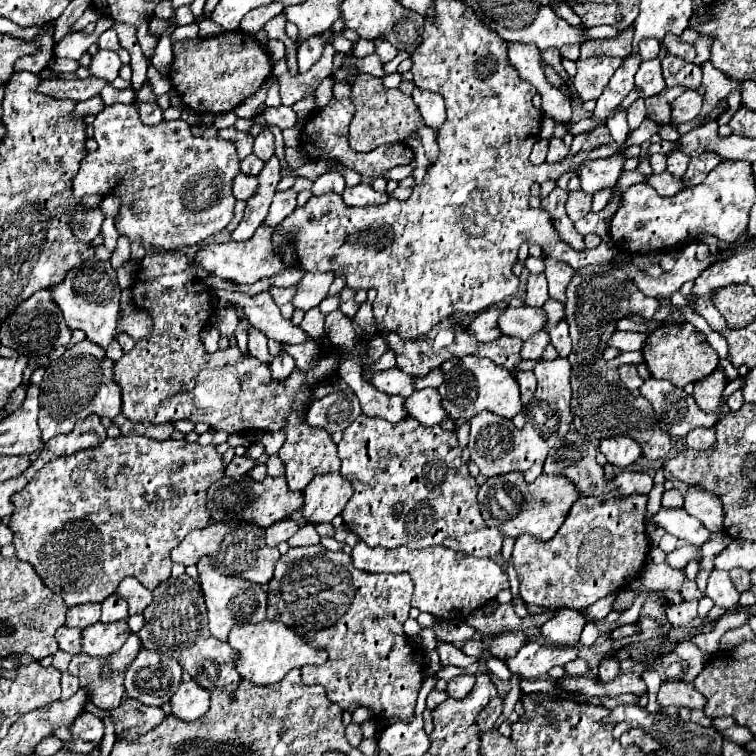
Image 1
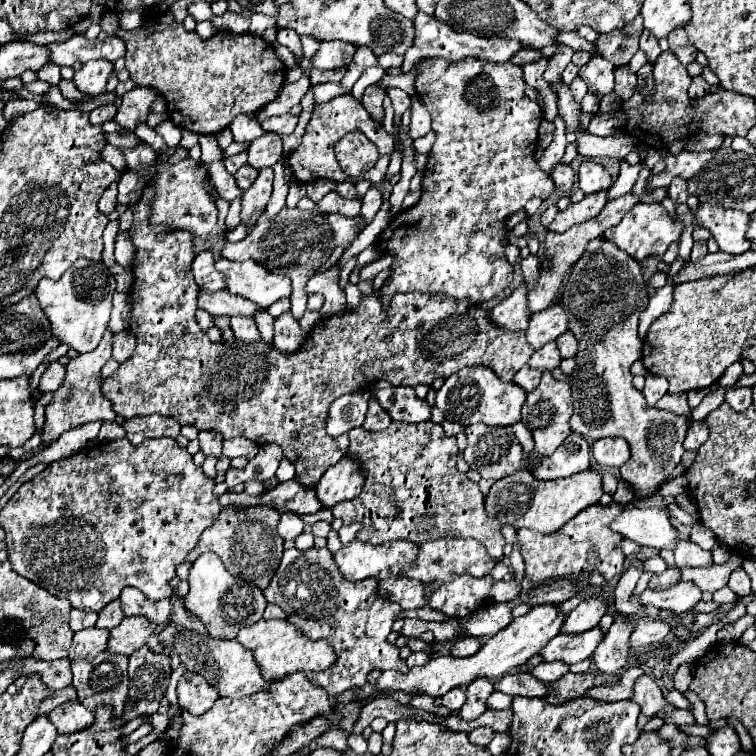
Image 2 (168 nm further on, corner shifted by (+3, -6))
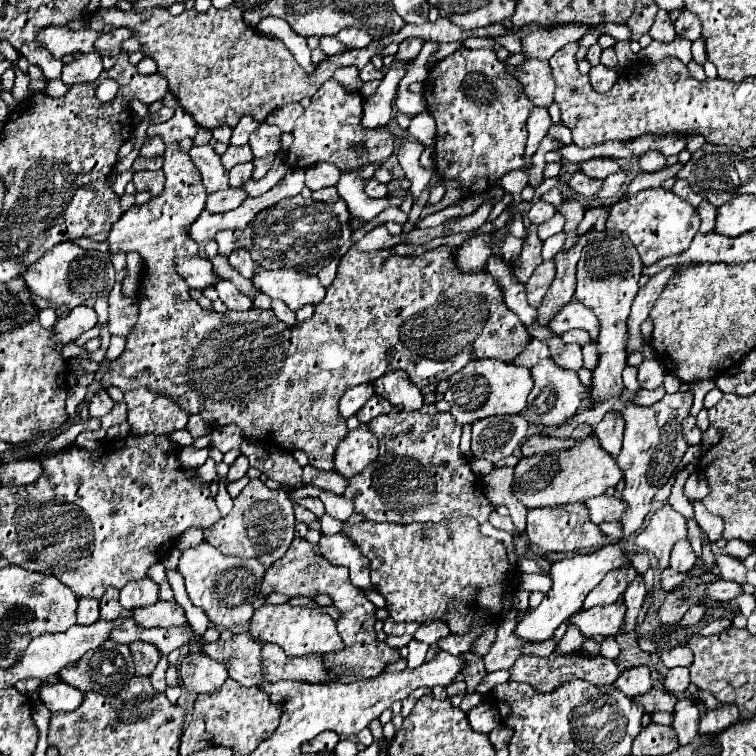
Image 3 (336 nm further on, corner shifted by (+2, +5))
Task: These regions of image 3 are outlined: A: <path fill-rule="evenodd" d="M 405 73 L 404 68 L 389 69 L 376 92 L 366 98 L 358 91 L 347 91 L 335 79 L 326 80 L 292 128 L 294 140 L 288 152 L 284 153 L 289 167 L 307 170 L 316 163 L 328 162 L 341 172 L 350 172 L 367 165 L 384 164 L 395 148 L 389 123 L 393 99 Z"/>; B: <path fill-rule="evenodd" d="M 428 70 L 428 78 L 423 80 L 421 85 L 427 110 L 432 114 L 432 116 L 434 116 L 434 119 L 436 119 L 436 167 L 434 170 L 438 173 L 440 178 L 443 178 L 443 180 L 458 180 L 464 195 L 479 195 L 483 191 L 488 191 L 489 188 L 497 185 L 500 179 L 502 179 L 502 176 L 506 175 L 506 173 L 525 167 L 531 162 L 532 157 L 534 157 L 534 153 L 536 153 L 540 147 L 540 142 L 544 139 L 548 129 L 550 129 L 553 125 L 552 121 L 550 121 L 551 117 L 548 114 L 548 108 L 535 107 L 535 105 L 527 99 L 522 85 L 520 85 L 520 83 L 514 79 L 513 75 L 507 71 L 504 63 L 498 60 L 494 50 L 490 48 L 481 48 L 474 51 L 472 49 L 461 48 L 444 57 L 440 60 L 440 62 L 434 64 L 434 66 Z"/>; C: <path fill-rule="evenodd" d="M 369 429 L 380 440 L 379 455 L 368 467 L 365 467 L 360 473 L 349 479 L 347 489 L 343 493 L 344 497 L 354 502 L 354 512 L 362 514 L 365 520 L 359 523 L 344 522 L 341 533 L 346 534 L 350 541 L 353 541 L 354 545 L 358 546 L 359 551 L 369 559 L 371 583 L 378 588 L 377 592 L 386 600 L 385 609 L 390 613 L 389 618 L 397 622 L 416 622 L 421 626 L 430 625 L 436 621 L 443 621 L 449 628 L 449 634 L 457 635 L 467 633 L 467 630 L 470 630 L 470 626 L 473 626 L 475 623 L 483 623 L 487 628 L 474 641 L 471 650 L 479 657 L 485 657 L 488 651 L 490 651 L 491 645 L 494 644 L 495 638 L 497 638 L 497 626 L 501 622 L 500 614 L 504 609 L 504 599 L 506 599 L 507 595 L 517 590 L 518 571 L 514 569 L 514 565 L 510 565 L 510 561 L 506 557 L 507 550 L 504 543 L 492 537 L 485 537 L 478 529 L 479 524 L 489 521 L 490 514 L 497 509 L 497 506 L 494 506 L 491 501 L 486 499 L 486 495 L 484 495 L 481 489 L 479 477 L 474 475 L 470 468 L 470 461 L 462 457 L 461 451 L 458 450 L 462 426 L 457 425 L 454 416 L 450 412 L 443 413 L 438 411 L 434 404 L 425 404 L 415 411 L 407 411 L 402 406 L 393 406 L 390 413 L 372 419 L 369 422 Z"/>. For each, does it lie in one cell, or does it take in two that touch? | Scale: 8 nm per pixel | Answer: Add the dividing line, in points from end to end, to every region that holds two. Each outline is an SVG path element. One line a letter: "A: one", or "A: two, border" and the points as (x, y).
A: two, border (363, 98), (360, 123), (366, 129), (388, 126)
B: two, border (534, 105), (526, 117), (524, 159), (528, 163)
C: two, border (365, 520), (406, 524), (410, 521), (435, 522), (469, 515), (479, 523)

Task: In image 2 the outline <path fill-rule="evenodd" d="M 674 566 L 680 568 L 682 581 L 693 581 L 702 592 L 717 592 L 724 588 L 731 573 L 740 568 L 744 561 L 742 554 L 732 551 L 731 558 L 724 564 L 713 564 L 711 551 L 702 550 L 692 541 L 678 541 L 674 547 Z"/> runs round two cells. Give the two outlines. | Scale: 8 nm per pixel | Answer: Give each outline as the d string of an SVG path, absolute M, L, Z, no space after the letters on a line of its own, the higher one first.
M678 541L674 547L674 566L683 569L686 567L711 567L713 564L711 551L702 550L692 541Z
M732 551L731 558L727 560L724 564L715 565L712 564L711 567L686 567L681 569L682 581L693 581L702 592L717 592L724 588L729 581L731 573L740 568L744 561L744 556L742 554L737 554Z

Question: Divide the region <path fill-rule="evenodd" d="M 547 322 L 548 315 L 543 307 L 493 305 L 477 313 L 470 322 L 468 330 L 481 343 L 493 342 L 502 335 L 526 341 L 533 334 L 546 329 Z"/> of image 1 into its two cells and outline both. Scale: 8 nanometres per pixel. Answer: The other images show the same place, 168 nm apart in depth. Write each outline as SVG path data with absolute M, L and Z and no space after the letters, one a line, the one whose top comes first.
M493 305L477 313L470 322L468 330L474 334L481 343L493 342L500 339L502 332L498 327L498 320L503 314L504 306Z
M506 305L498 320L498 327L503 335L518 337L526 341L533 334L546 329L547 322L548 315L543 307L529 305L509 307Z

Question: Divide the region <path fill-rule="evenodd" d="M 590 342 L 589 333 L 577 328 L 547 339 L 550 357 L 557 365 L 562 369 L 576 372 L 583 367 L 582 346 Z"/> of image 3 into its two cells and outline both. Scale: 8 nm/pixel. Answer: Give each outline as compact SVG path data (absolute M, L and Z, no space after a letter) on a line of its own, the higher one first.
M577 328L566 331L566 333L562 333L559 337L562 338L562 341L564 341L565 344L584 346L591 342L589 333L587 331L583 331L583 329Z
M559 336L547 339L550 357L561 367L571 371L580 371L583 367L582 346L565 344Z

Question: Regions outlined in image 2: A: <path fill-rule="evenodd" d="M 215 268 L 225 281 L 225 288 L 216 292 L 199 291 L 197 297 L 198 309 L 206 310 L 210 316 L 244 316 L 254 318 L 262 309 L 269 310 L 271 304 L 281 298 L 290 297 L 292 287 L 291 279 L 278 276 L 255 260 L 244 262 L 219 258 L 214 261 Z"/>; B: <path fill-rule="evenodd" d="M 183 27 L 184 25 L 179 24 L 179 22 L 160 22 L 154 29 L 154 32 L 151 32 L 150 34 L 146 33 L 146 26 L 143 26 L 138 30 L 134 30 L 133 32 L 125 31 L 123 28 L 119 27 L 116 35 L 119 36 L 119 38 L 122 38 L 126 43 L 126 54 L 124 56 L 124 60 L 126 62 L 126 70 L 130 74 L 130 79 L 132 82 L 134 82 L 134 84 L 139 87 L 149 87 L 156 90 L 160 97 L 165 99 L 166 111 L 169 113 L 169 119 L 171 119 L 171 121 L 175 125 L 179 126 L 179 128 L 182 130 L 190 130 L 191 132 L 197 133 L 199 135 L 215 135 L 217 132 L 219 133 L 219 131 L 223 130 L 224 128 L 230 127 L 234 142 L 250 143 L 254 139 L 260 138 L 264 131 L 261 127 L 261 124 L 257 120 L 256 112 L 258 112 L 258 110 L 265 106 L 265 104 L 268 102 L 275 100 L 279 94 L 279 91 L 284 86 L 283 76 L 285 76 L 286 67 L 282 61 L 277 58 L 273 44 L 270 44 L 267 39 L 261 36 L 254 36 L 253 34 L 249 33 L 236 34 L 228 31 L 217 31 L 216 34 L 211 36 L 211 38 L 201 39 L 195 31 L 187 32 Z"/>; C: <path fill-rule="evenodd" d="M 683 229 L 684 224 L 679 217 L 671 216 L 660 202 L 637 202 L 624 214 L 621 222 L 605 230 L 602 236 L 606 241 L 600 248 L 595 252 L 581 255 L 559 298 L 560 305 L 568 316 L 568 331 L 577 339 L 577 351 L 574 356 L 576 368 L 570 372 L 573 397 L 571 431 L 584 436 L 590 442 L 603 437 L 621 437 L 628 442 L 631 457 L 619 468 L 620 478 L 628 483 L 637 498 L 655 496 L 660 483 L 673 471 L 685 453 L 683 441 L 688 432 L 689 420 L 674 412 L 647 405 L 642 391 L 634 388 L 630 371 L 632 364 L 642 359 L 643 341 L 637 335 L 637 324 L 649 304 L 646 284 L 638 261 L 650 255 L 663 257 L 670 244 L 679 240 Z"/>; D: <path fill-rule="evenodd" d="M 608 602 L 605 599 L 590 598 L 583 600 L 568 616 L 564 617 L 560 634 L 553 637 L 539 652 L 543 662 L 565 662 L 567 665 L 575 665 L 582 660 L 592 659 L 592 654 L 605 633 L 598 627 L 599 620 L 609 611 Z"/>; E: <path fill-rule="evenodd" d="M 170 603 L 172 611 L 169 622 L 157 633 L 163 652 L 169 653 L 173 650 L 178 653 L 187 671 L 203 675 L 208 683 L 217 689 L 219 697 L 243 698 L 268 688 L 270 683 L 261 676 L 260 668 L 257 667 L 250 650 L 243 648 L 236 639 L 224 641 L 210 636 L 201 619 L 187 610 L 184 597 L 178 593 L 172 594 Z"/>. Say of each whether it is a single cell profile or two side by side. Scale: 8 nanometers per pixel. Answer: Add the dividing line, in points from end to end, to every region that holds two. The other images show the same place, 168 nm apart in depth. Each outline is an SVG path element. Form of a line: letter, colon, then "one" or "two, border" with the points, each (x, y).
A: two, border (223, 289), (227, 289), (231, 293), (246, 299), (251, 299), (261, 309)
B: two, border (255, 114), (239, 113), (228, 124), (229, 126)
C: two, border (606, 241), (610, 241), (637, 261)
D: two, border (597, 627), (592, 627), (579, 633), (560, 634)
E: one

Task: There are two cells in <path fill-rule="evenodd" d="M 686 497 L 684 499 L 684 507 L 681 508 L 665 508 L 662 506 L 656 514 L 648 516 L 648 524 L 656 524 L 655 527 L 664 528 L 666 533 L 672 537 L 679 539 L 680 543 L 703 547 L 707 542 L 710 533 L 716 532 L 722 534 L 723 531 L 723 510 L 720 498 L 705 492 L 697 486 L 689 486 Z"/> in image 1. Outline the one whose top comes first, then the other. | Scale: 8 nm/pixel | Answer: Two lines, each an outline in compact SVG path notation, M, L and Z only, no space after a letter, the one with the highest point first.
M689 486L687 491L683 505L688 514L698 518L710 533L722 534L723 510L720 498L697 486Z
M662 506L656 514L648 516L648 524L656 524L655 527L664 528L666 533L679 539L680 543L703 547L710 536L710 531L702 522L688 514L684 507L665 508Z

